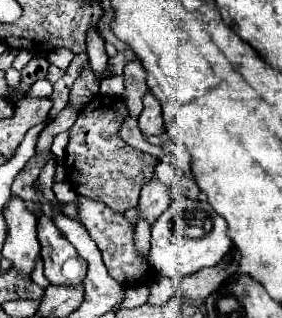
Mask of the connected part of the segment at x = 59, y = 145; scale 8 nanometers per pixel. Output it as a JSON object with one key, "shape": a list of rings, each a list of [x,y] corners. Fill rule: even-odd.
{"shape":[[[59,133],[59,135],[55,137],[55,141],[53,141],[53,147],[51,147],[51,151],[53,151],[53,155],[57,157],[57,163],[59,163],[59,165],[65,163],[65,147],[67,147],[67,139],[69,139],[67,133]]]}

